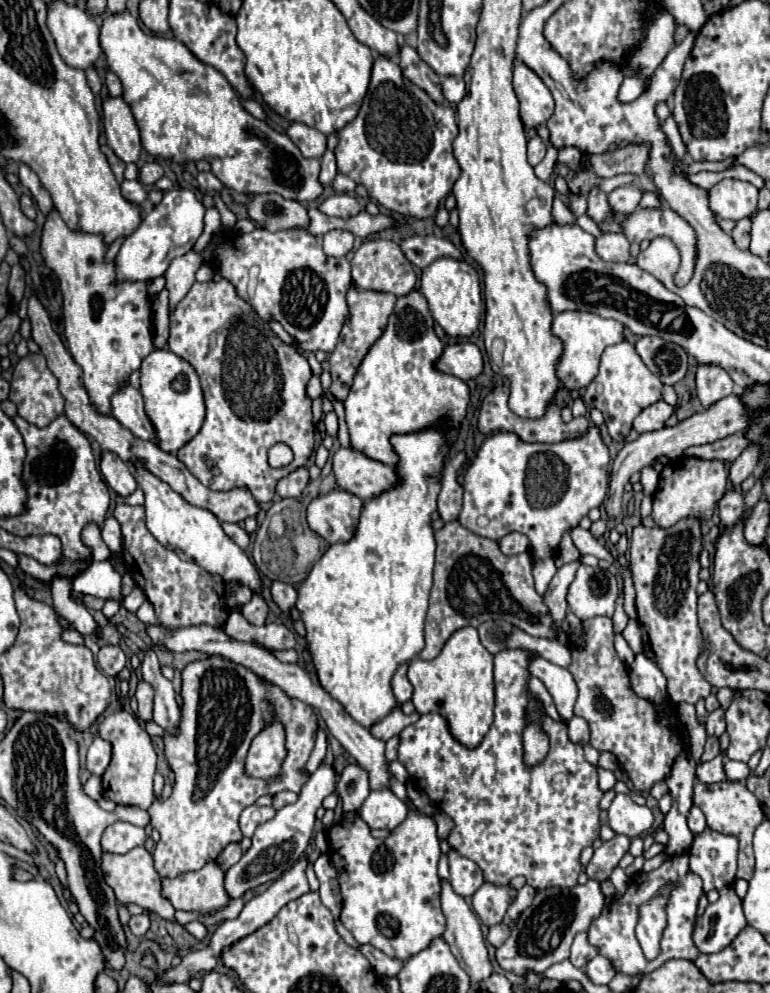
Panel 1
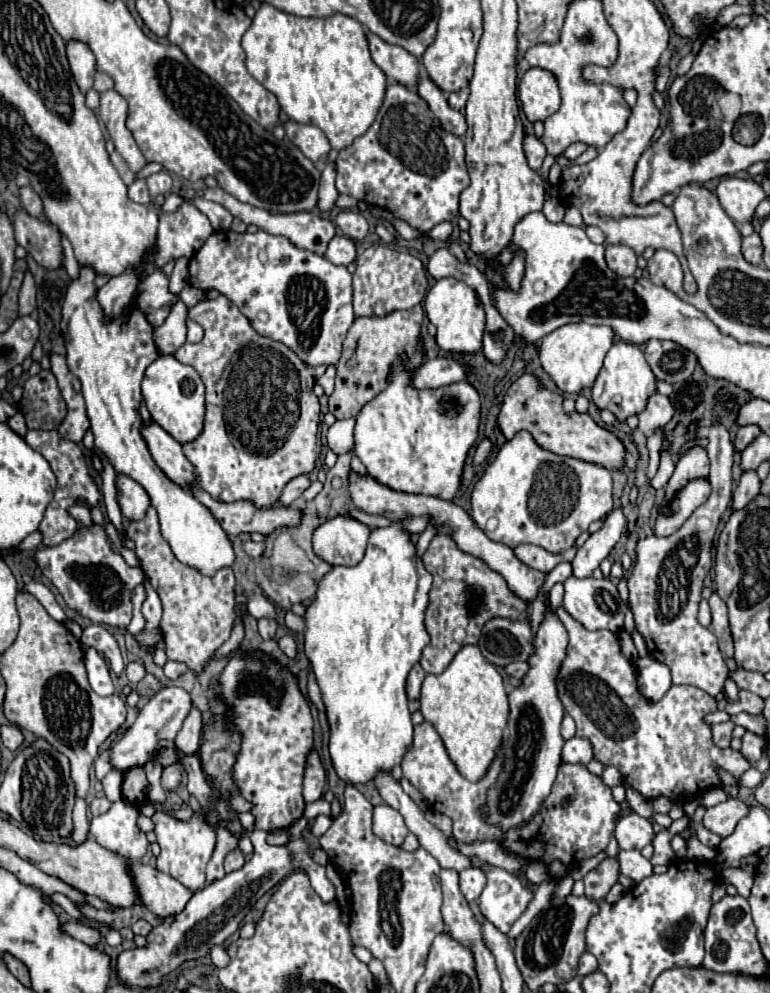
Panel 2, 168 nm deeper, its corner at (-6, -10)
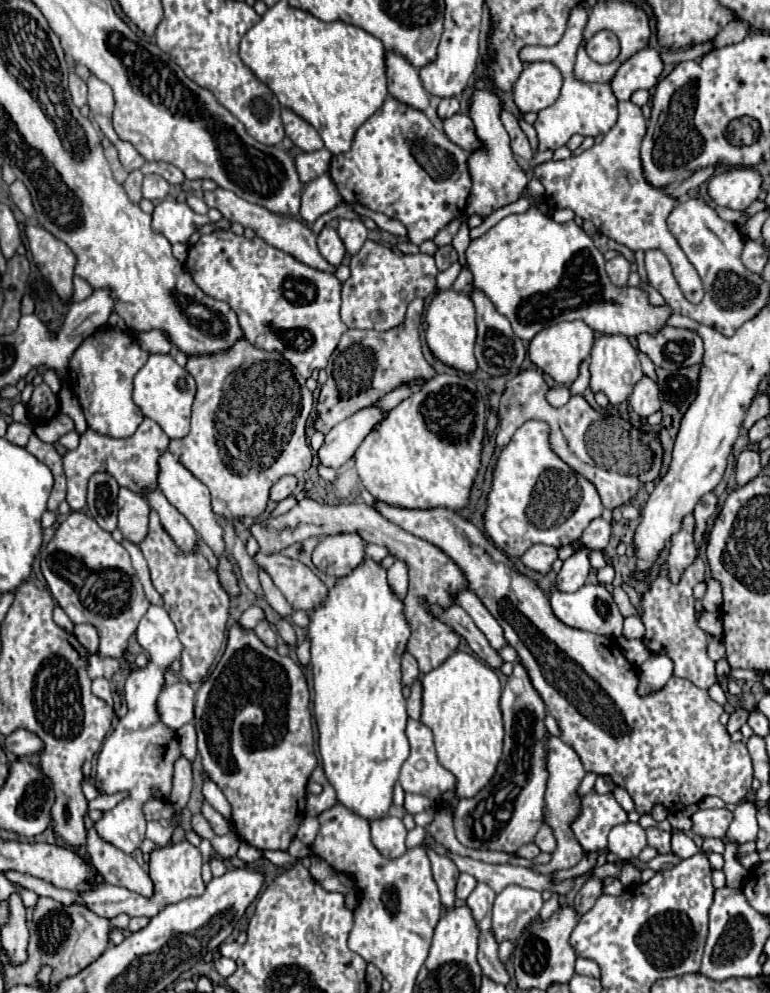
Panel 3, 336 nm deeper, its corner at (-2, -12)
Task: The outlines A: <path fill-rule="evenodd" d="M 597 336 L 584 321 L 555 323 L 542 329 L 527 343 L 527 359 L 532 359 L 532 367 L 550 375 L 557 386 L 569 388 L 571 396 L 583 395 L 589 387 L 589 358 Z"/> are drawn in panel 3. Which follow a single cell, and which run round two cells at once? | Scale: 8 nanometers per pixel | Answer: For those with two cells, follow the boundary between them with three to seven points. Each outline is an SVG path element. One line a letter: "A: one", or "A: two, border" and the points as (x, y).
A: two, border (588, 360), (585, 360), (579, 366), (579, 372), (569, 387)

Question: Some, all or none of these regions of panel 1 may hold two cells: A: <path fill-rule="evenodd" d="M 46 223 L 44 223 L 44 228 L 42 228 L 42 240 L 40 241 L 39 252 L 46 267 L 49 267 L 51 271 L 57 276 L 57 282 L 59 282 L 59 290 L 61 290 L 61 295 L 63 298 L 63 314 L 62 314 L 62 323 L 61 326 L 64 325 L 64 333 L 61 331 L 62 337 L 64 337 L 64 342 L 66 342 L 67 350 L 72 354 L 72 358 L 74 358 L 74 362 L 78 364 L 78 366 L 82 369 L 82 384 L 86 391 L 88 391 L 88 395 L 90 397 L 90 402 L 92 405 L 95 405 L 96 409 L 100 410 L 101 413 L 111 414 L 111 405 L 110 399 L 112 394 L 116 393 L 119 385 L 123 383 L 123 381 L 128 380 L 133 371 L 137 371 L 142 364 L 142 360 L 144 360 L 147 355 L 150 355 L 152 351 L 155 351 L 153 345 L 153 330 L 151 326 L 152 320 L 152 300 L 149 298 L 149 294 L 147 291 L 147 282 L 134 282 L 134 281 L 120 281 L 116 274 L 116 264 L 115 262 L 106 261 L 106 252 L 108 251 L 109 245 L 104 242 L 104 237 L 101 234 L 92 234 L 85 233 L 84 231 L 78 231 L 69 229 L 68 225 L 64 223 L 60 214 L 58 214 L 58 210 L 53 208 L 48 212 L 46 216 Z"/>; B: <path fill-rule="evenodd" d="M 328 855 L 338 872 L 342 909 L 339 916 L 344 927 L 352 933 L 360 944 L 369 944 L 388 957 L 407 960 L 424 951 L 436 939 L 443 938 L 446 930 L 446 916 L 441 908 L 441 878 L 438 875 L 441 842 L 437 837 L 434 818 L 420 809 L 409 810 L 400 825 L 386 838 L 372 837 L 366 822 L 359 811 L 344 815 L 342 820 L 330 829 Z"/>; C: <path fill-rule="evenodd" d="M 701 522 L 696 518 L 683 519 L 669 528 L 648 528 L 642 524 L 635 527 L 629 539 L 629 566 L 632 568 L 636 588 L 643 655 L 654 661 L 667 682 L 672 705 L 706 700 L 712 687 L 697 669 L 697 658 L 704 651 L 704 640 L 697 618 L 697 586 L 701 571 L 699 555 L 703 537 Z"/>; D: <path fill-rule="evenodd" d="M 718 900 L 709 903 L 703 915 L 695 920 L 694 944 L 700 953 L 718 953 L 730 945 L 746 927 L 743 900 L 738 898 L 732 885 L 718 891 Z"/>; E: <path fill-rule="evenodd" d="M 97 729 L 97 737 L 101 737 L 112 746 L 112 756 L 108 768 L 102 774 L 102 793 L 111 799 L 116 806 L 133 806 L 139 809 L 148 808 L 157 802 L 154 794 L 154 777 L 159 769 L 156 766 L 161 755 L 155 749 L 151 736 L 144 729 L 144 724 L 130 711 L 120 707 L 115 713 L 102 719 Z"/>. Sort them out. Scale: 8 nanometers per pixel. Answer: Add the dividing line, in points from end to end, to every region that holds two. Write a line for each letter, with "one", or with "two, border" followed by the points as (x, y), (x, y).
A: one
B: one
C: one
D: one
E: one

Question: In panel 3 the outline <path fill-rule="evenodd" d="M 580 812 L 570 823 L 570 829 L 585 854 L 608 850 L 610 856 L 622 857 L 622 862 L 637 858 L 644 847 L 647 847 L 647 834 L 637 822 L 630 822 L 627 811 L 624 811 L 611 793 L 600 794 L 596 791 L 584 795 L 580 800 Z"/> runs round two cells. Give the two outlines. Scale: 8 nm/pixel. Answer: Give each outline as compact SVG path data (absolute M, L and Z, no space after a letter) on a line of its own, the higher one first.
M596 791L584 795L580 800L580 812L576 819L570 823L570 829L574 833L574 837L578 844L582 846L585 854L602 852L607 849L608 834L612 827L618 824L626 823L628 821L627 811L624 811L620 804L617 803L616 798L611 793L600 794Z
M637 822L615 825L608 834L607 850L612 857L622 857L622 862L637 858L644 847L647 847L647 834Z

